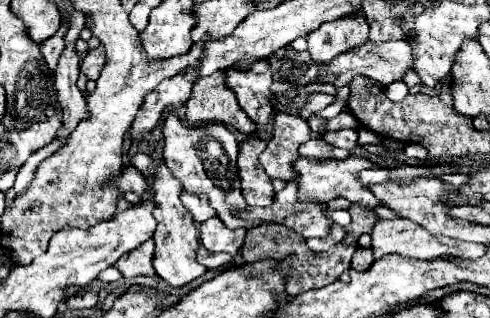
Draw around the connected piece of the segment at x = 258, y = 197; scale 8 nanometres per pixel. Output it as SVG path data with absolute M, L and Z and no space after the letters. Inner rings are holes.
M251 138L241 142L239 146L239 178L241 178L241 192L249 206L271 206L275 202L275 192L271 178L263 172L259 164L259 152L267 148L267 142Z

